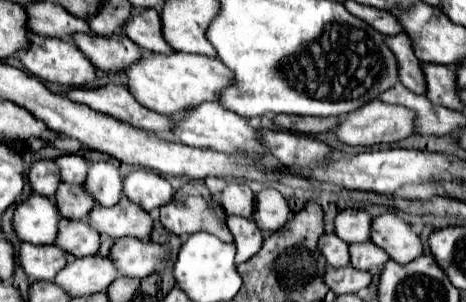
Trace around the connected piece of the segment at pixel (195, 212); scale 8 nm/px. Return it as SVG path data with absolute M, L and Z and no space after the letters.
M177 192L169 204L161 208L161 224L177 234L187 238L195 232L209 232L223 242L231 242L233 236L225 224L225 212L209 202L211 196L195 192Z

